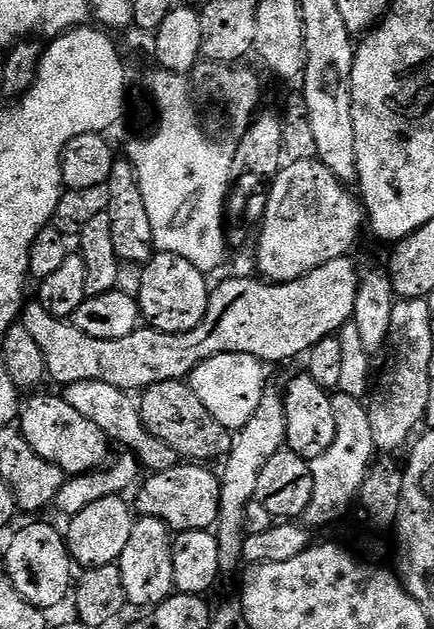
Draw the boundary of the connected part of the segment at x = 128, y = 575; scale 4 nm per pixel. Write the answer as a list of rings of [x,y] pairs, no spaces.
[[[151,515],[136,518],[129,545],[125,547],[125,553],[121,553],[117,564],[125,585],[128,604],[132,608],[154,608],[175,591],[172,550],[173,535],[166,523],[154,519]]]

